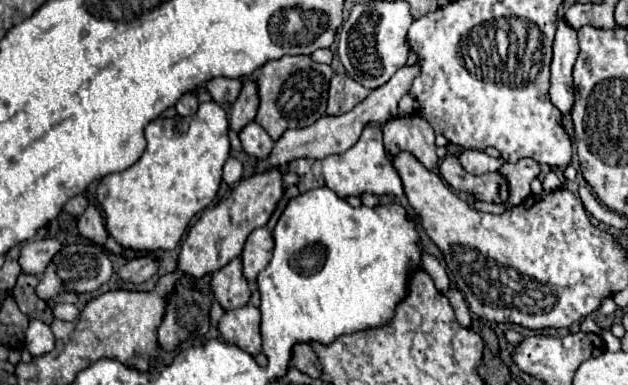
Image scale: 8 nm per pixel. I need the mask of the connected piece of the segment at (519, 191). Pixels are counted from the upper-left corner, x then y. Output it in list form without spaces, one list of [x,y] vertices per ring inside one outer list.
[[[522,158],[522,160],[514,162],[514,164],[506,162],[500,168],[500,174],[508,180],[508,186],[510,186],[510,198],[508,198],[506,206],[514,208],[514,206],[522,204],[530,196],[530,184],[532,184],[534,178],[538,178],[540,166],[532,158]]]

